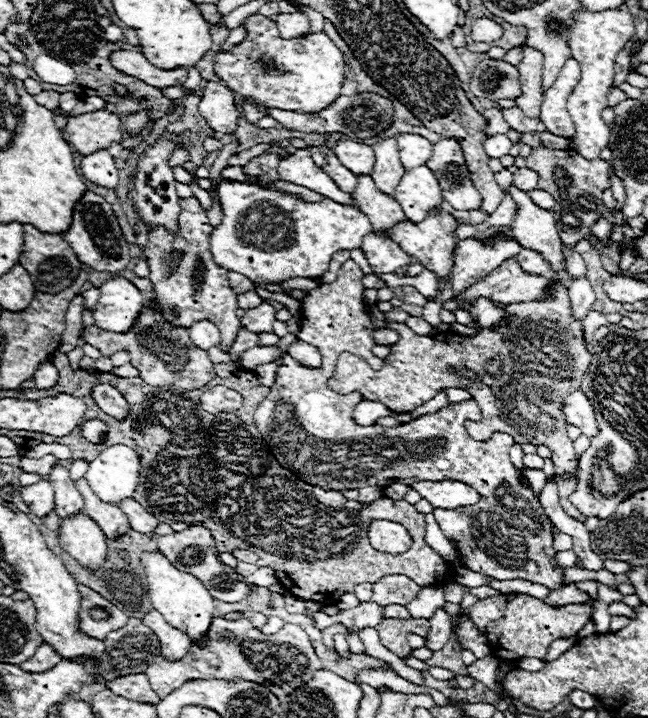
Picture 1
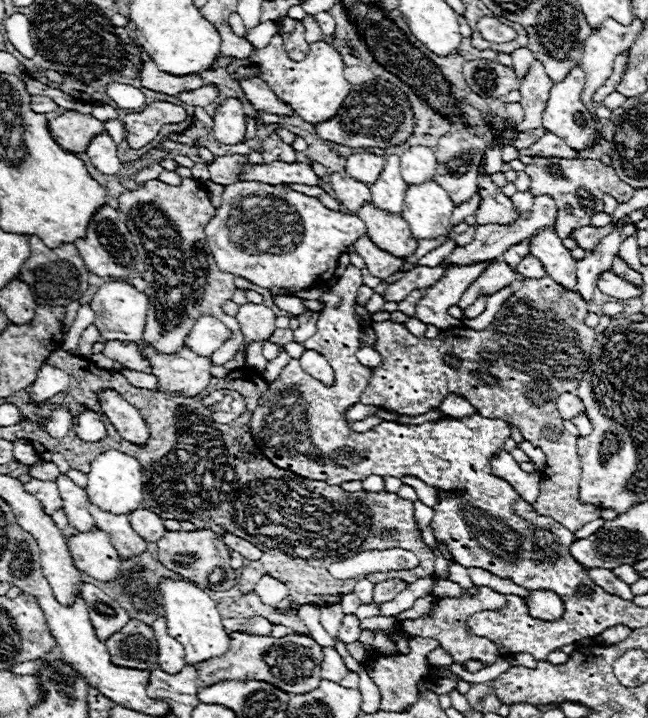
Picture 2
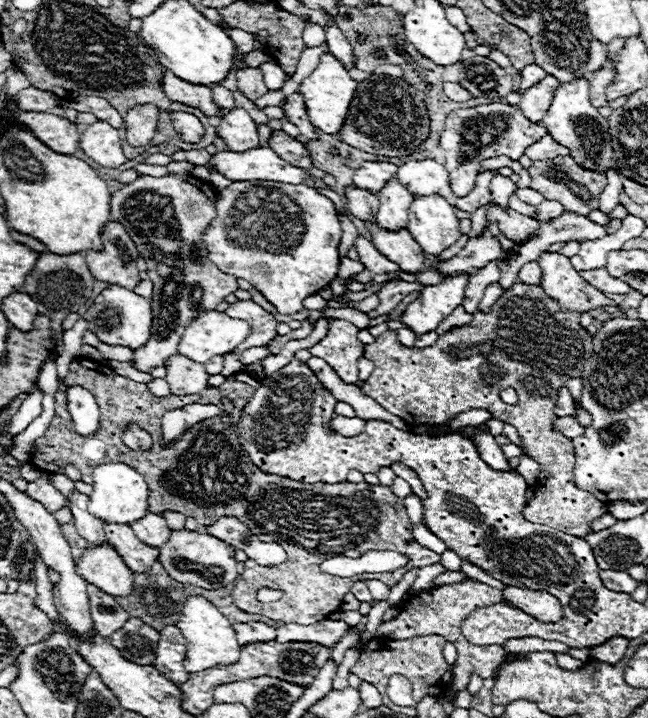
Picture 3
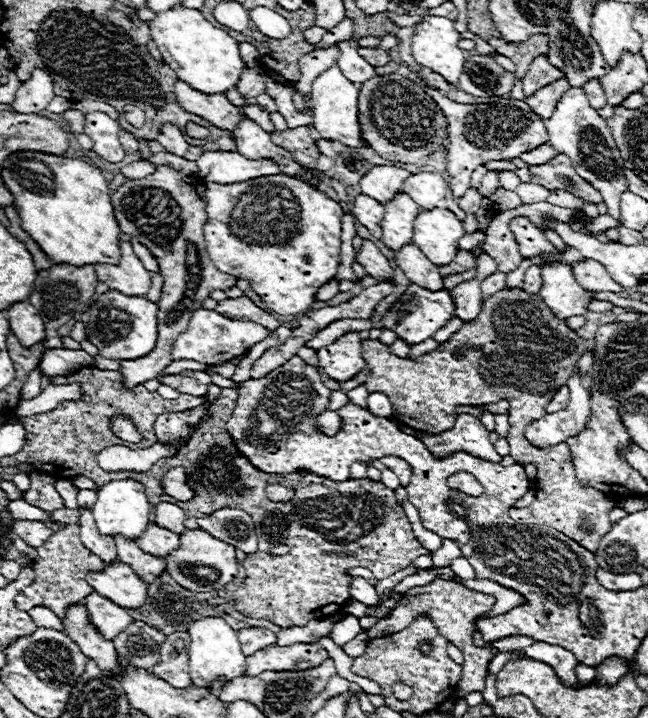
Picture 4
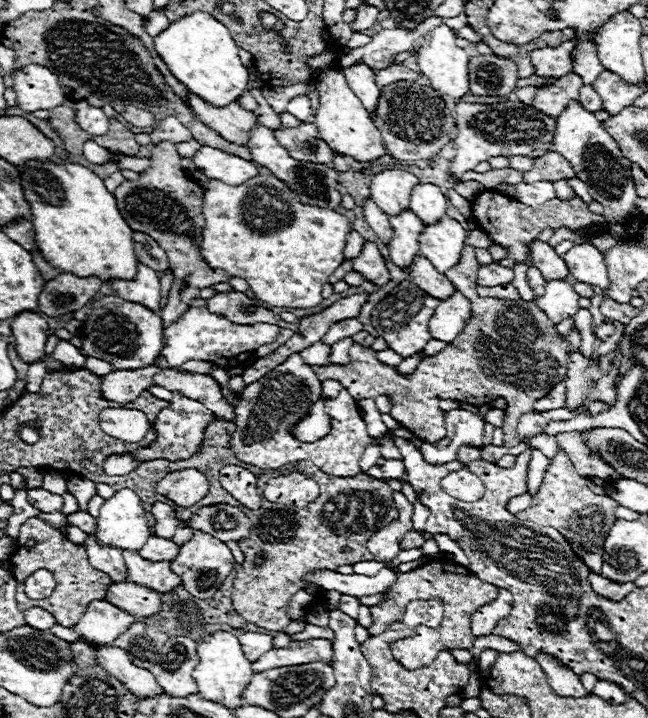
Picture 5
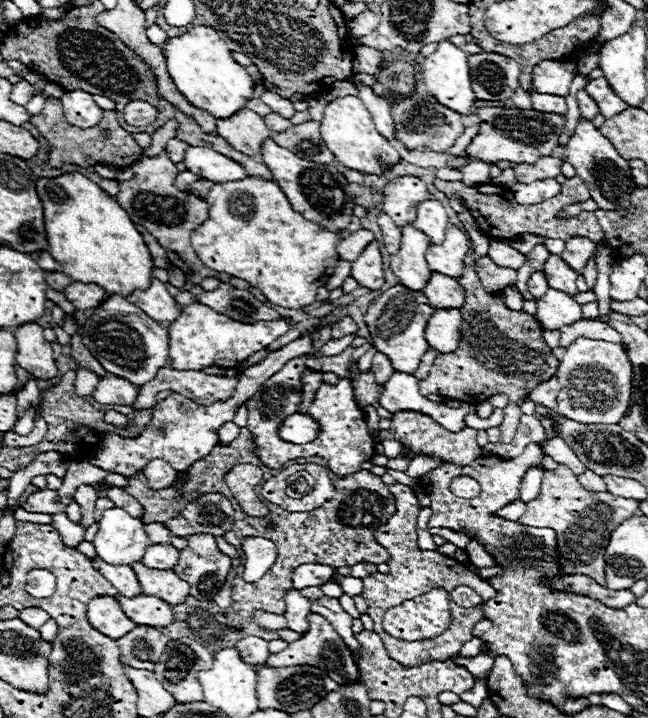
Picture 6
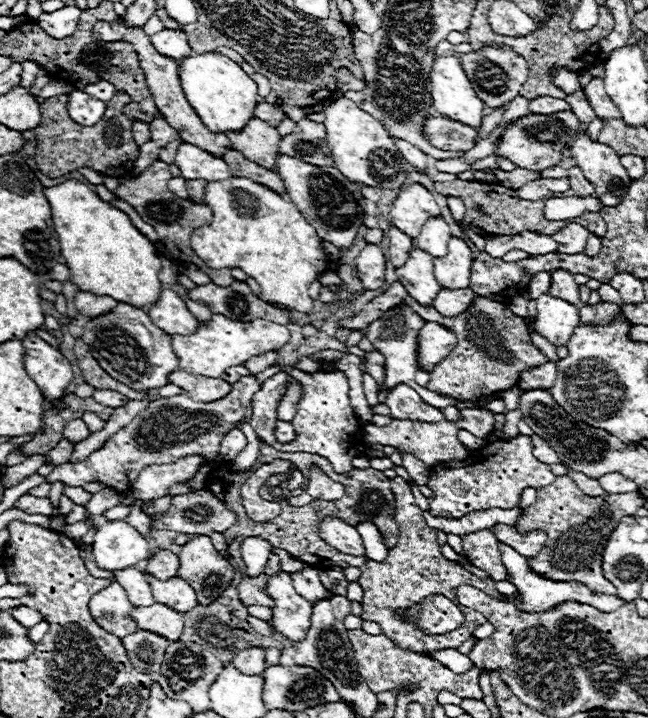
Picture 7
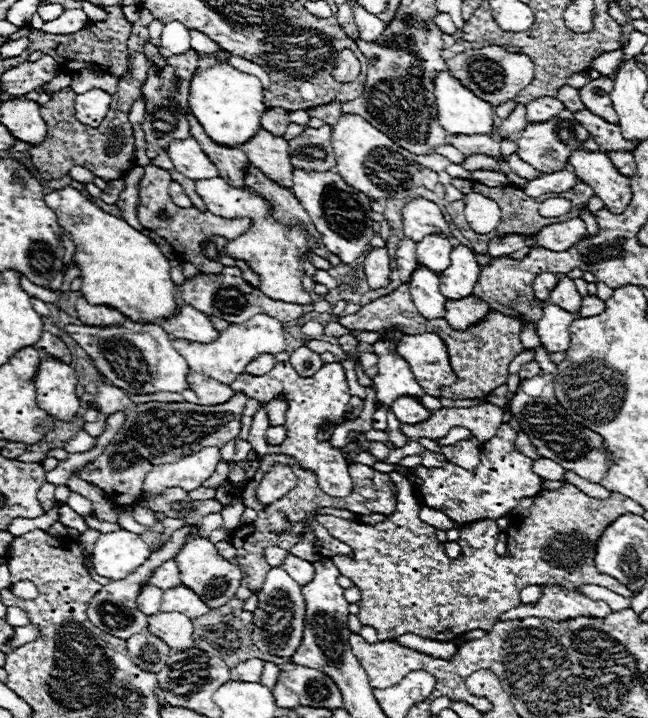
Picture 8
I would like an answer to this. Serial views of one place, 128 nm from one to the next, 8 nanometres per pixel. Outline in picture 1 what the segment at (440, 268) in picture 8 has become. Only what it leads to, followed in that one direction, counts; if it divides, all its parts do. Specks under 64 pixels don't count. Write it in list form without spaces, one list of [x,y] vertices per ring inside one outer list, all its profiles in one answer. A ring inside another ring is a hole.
[[[400,134],[398,138],[400,160],[406,170],[424,166],[432,158],[432,144],[418,134]]]

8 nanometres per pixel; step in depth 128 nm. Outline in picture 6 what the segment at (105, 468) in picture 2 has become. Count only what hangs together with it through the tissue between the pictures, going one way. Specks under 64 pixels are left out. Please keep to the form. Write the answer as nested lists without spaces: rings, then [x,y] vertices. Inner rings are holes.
[[[122,508],[104,510],[98,526],[100,530],[92,544],[96,556],[106,564],[140,562],[148,544],[152,544],[140,518],[132,518]]]

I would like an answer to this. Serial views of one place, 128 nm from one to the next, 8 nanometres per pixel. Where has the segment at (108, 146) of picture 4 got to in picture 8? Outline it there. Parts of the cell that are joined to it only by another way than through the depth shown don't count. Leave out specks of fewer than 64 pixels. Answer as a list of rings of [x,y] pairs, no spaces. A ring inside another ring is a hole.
[[[92,88],[76,96],[76,118],[90,128],[98,128],[106,118],[112,104],[112,96],[104,90]]]

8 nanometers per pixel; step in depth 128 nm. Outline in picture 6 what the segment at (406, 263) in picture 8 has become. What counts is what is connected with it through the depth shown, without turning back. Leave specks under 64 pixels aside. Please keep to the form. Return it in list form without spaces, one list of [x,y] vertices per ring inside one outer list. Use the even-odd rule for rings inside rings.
[[[384,212],[378,216],[378,224],[382,230],[382,238],[384,238],[384,248],[390,254],[396,254],[400,250],[400,240],[402,240],[402,232],[400,228],[394,224],[394,220],[390,216],[386,216]]]

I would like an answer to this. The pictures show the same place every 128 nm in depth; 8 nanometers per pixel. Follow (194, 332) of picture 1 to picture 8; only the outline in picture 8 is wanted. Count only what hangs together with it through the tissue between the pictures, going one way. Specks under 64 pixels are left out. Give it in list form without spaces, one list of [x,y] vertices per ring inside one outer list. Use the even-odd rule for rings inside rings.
[[[256,314],[244,324],[232,324],[228,330],[220,332],[218,340],[212,344],[198,344],[174,338],[172,346],[176,348],[176,352],[180,352],[180,356],[184,356],[192,372],[202,372],[230,386],[258,354],[276,354],[284,350],[284,324],[268,314]]]

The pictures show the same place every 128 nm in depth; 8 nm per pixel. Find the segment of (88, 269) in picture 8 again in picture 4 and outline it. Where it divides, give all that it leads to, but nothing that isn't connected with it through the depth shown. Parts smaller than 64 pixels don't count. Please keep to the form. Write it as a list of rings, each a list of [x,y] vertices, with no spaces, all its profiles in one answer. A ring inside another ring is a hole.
[[[16,152],[2,164],[2,180],[14,194],[14,206],[22,218],[22,228],[54,264],[118,266],[122,230],[114,216],[108,182],[100,168],[52,154]]]

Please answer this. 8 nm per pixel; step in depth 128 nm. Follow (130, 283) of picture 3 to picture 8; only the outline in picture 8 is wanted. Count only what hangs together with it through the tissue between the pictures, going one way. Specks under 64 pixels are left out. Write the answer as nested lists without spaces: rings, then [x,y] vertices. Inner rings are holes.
[[[180,302],[180,314],[172,320],[162,320],[160,326],[172,336],[184,336],[184,340],[196,340],[202,344],[210,344],[216,340],[218,330],[212,326],[208,316],[184,302]]]

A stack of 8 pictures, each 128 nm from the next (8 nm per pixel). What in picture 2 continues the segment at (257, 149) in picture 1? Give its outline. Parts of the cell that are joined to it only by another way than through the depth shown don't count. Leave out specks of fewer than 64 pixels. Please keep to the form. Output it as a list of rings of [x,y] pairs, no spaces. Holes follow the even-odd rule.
[[[218,156],[210,166],[210,180],[216,182],[216,184],[222,184],[222,186],[228,186],[228,184],[234,184],[236,182],[236,176],[238,176],[238,170],[240,170],[240,164],[246,162],[248,156]]]

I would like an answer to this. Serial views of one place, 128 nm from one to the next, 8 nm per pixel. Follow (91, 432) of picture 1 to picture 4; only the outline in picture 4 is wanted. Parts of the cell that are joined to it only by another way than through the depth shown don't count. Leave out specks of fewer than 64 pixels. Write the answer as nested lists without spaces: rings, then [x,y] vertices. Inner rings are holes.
[[[48,384],[40,396],[32,400],[20,400],[16,414],[20,416],[32,416],[32,414],[42,414],[48,410],[54,410],[60,402],[72,400],[80,396],[80,386],[78,384],[66,384],[66,386],[54,386]]]

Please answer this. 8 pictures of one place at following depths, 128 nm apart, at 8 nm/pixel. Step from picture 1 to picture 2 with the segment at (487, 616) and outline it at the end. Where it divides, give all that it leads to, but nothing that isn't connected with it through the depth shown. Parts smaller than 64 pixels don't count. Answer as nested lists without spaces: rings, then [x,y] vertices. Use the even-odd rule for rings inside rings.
[[[478,586],[476,590],[478,590],[478,594],[474,594],[474,596],[470,596],[464,590],[460,598],[438,598],[434,602],[436,612],[432,612],[430,618],[426,618],[428,628],[422,626],[422,620],[412,620],[412,636],[436,638],[440,642],[440,646],[446,648],[450,652],[450,656],[454,658],[454,662],[458,662],[458,664],[464,664],[468,660],[478,660],[478,662],[482,662],[482,666],[494,664],[498,660],[498,656],[500,656],[496,644],[486,640],[486,638],[478,638],[474,634],[468,634],[466,632],[466,620],[468,620],[470,614],[480,612],[480,610],[500,610],[506,604],[506,596],[498,594],[496,590],[486,588],[486,586]]]

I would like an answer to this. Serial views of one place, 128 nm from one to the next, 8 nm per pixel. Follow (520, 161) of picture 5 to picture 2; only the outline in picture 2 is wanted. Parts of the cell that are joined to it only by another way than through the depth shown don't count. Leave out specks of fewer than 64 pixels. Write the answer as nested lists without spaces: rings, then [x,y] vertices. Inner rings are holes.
[[[547,132],[535,144],[519,151],[520,156],[539,157],[558,157],[558,158],[577,158],[578,152],[572,150],[568,144],[564,144],[564,140],[560,140],[558,136]]]

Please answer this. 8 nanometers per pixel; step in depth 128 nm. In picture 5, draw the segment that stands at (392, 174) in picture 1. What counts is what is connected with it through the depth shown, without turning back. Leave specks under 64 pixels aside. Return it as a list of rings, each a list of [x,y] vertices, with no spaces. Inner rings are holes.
[[[402,212],[400,216],[392,216],[392,228],[394,228],[394,236],[392,236],[392,242],[388,244],[388,250],[390,250],[390,258],[392,262],[406,270],[412,262],[414,262],[414,256],[418,256],[420,252],[420,230],[424,228],[422,222],[410,212]]]

